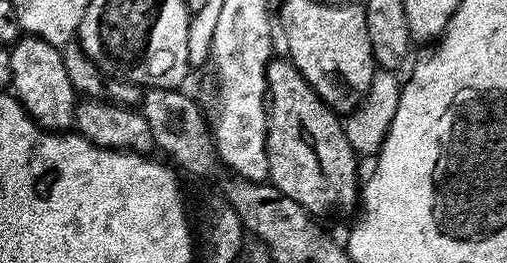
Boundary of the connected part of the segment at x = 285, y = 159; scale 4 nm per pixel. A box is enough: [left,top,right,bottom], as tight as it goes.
[266,58,360,211]

